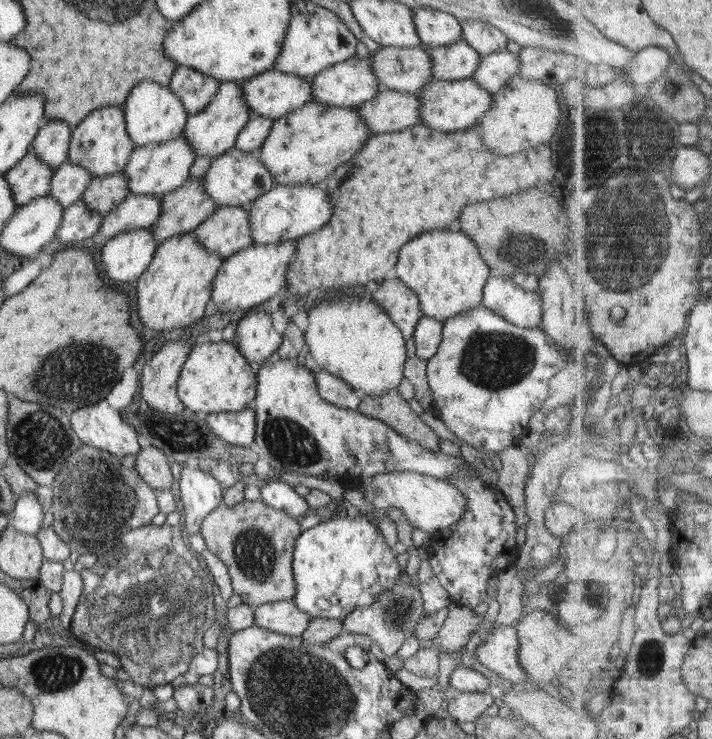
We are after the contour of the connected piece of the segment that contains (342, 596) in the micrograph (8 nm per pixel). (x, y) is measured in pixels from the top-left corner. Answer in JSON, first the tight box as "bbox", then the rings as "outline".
{"bbox":[293,517,401,620],"outline":[[[333,517],[304,530],[293,552],[296,584],[295,603],[311,619],[343,620],[358,606],[372,606],[382,594],[396,586],[401,572],[397,552],[386,544],[371,517]]]}

